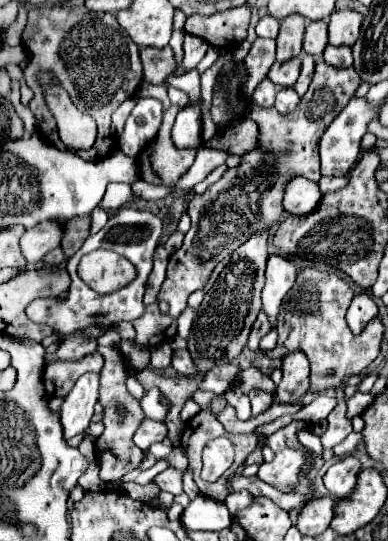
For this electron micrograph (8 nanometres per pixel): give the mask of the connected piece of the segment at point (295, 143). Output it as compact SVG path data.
M322 59L316 61L314 79L310 89L302 97L300 105L290 115L280 115L274 107L250 107L244 119L252 119L258 123L258 147L244 153L240 157L238 167L226 169L226 173L206 189L202 195L194 195L188 203L188 215L192 219L192 227L184 237L180 249L170 255L166 279L158 291L158 299L168 301L170 311L166 315L160 313L158 301L146 305L144 317L132 321L136 329L136 343L142 347L154 347L160 343L170 343L176 337L176 319L186 307L188 295L196 289L202 289L216 267L226 255L232 255L236 247L240 247L254 233L262 233L282 217L282 197L284 187L294 177L312 177L314 183L320 179L320 157L318 157L318 141L324 129L332 123L332 119L348 105L360 87L360 75L354 67L336 69Z

